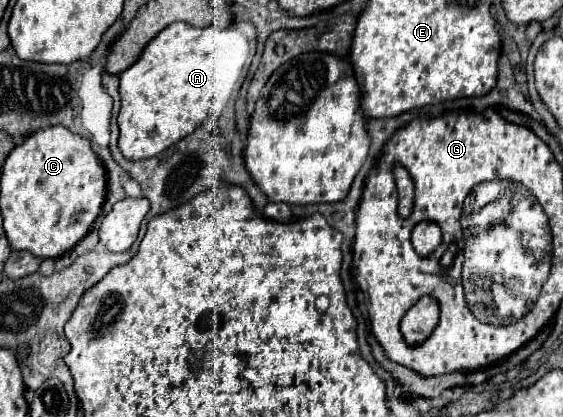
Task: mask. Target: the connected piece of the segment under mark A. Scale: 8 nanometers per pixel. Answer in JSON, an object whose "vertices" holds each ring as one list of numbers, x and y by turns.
{"vertices":[[175,22,161,30,143,50,139,60,119,74,121,86,121,112,119,112,119,148,121,154,129,160,151,158,171,144,189,136,197,126,201,126,209,116,221,116,227,106,237,102,241,84,249,72,251,60,255,56,257,34,251,24,243,28,225,28,219,30,215,26,195,28,187,22]]}

